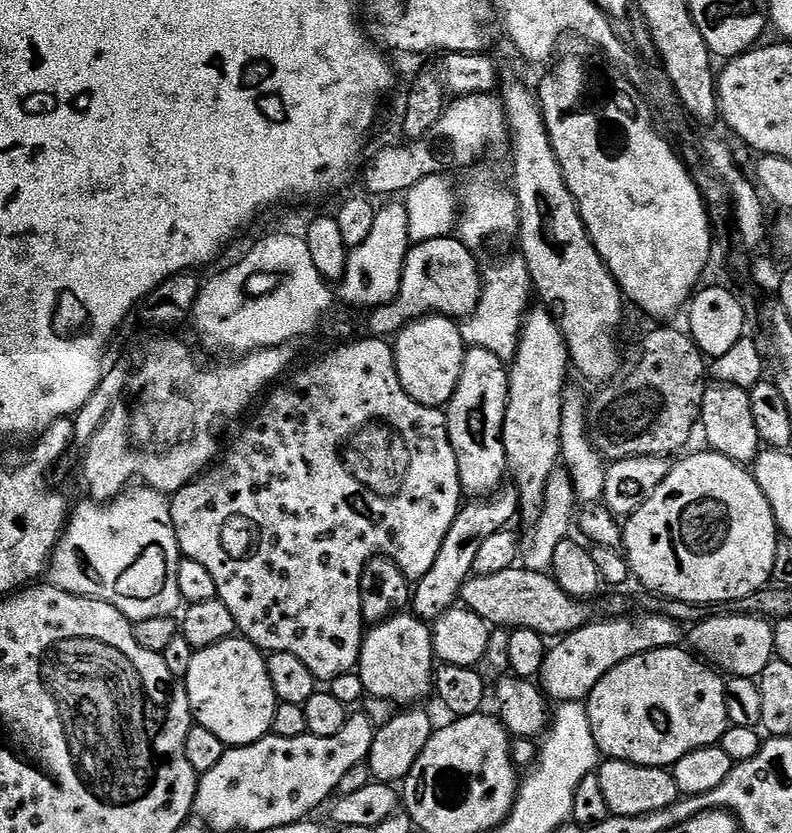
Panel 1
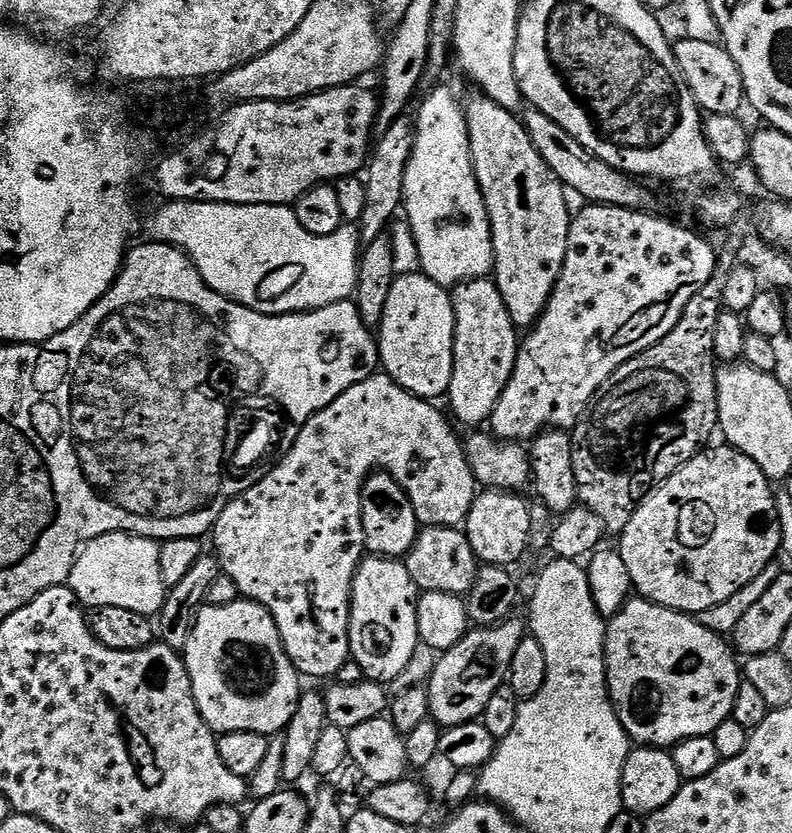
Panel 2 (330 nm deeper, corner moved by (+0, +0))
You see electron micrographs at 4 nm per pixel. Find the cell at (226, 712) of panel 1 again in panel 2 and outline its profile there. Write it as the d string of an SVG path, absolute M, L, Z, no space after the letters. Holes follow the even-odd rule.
M241 598L226 606L208 604L201 608L196 613L196 624L192 627L182 659L188 668L198 710L213 732L257 732L271 737L283 733L294 718L296 704L302 693L302 677L286 654L276 619L261 604Z

